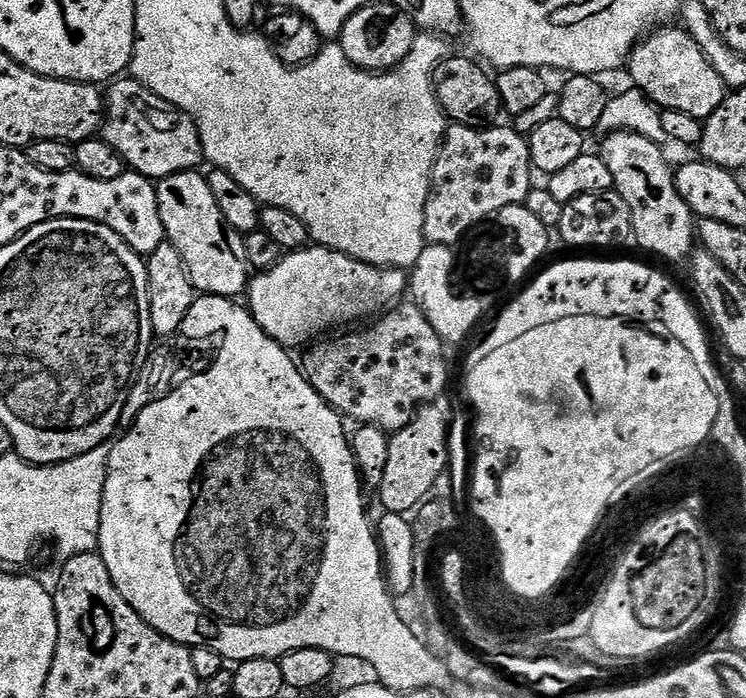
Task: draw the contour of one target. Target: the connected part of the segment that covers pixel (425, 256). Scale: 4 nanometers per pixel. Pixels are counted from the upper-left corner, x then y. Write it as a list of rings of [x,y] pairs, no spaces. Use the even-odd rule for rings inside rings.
[[[428,244],[418,254],[418,262],[410,270],[410,296],[414,303],[426,314],[430,326],[438,330],[445,345],[460,344],[472,332],[472,327],[480,320],[480,304],[472,296],[459,296],[452,289],[452,267],[456,256],[447,244]]]

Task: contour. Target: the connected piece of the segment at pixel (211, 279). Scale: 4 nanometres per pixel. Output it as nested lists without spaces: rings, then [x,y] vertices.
[[[199,171],[179,172],[156,184],[158,214],[162,214],[162,226],[167,243],[182,254],[182,262],[190,274],[190,282],[197,293],[206,296],[240,298],[248,291],[250,269],[246,258],[244,236],[235,232],[222,218],[214,194]]]

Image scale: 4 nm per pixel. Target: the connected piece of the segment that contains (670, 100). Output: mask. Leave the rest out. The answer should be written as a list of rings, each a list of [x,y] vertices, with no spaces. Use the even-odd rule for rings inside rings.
[[[660,26],[651,34],[645,35],[632,49],[632,54],[626,61],[626,72],[632,75],[632,80],[636,83],[633,85],[657,108],[681,111],[701,122],[714,114],[718,106],[722,106],[726,95],[722,78],[694,38],[680,26]]]

